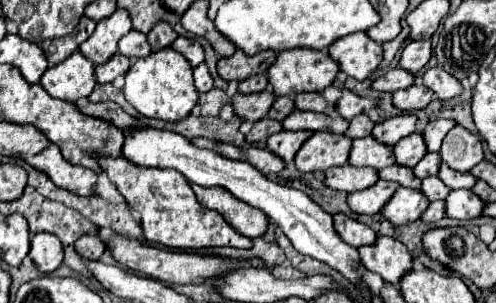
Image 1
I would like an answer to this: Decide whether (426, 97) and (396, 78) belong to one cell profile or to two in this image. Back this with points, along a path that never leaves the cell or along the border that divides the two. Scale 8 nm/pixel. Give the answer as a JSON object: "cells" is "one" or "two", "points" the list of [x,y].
{"cells":"two","points":[[393,92],[408,89],[408,87],[411,87],[413,84],[415,84],[415,82],[419,80]]}

